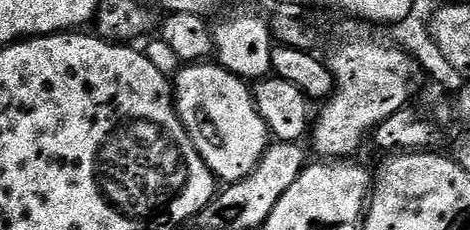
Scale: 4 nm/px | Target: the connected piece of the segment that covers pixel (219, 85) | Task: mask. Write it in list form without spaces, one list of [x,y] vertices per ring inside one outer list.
[[[190,62],[177,69],[176,107],[200,158],[227,185],[247,177],[269,147],[270,135],[255,110],[249,83],[217,62]]]

